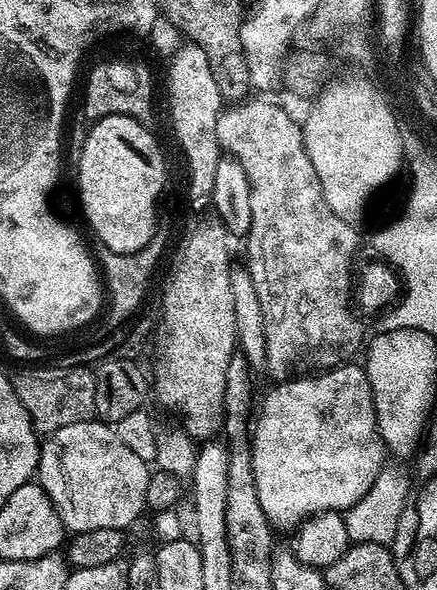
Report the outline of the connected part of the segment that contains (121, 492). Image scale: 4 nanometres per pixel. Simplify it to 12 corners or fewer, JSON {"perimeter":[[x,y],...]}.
{"perimeter":[[96,419],[40,443],[65,528],[130,528],[150,464]]}

